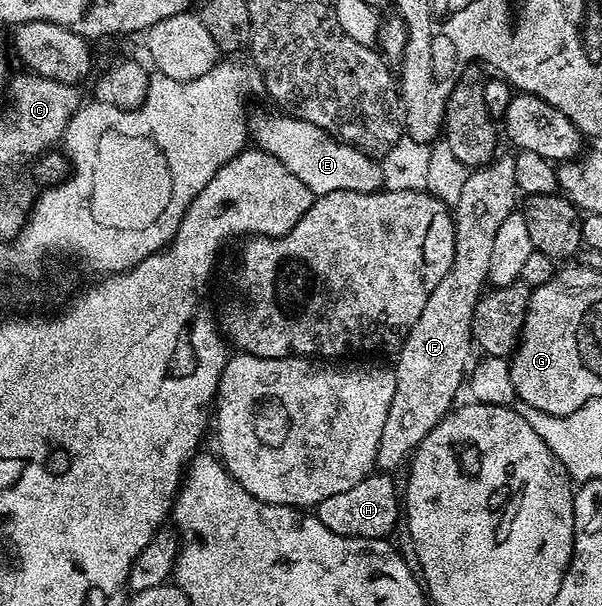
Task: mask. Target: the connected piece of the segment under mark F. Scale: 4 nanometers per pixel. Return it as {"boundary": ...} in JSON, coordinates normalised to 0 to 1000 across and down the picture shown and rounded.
{"boundary":[[[849,252],[827,254],[816,269],[786,279],[767,307],[766,325],[751,343],[754,429],[748,432],[748,446],[741,446],[734,465],[721,472],[721,485],[714,485],[701,518],[694,518],[694,531],[688,531],[656,589],[654,663],[648,663],[648,683],[641,683],[641,703],[635,703],[625,751],[625,772],[633,779],[656,781],[656,772],[669,759],[673,764],[708,716],[714,716],[724,698],[744,685],[764,632],[772,632],[774,609],[781,601],[777,573],[784,574],[787,568],[784,520],[811,469],[814,426],[821,421],[827,376],[855,348],[857,323],[855,264]]]}

